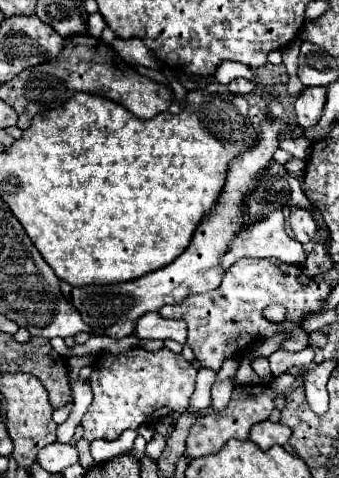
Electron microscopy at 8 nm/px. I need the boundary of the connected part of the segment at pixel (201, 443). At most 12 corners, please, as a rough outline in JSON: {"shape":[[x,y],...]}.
{"shape":[[295,376],[271,386],[235,386],[229,406],[199,418],[185,456],[219,452],[227,440],[247,440],[269,418],[275,394]]}

